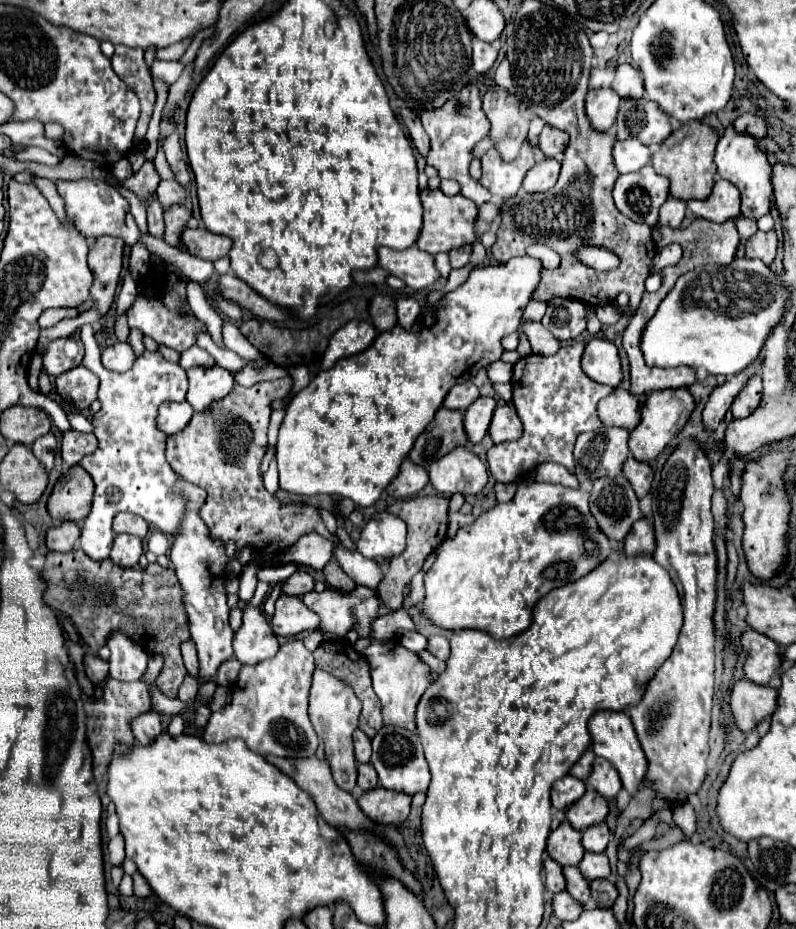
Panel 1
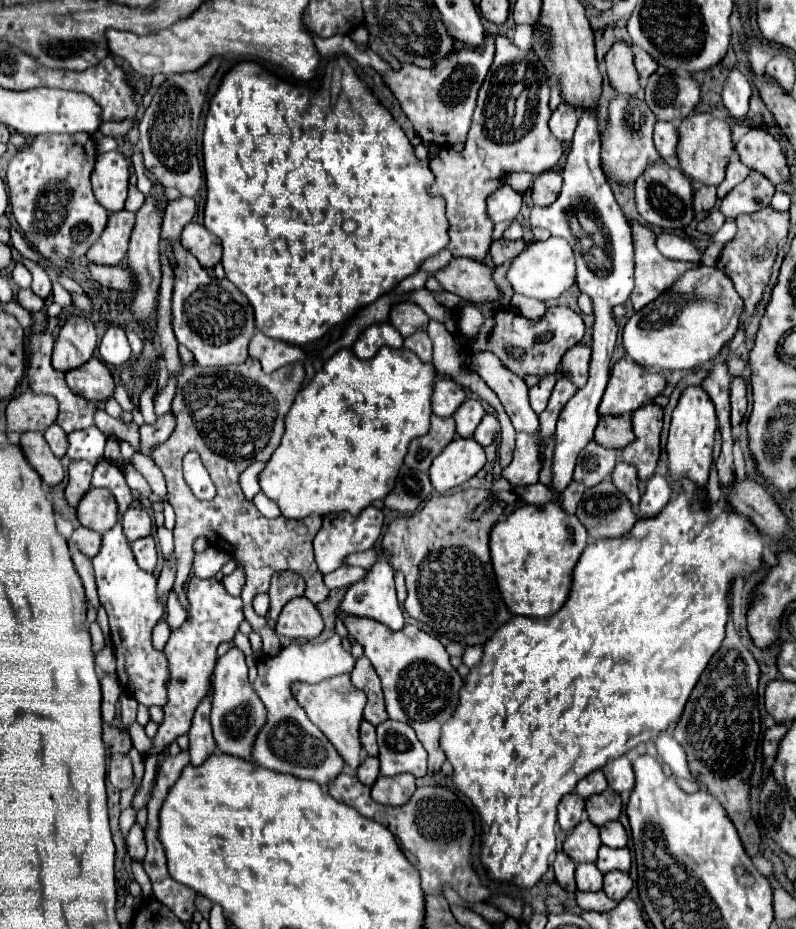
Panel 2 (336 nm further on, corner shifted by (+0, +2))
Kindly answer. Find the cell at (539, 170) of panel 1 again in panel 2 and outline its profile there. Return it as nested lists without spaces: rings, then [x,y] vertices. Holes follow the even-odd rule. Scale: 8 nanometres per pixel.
[[[557,170],[551,172],[543,172],[533,180],[531,186],[531,200],[535,206],[549,206],[557,200],[559,192],[561,192],[561,184],[563,178]]]

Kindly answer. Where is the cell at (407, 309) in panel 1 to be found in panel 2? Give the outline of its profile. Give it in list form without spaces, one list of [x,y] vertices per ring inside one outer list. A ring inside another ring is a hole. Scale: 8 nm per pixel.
[[[415,332],[411,336],[405,338],[405,344],[403,344],[407,350],[415,352],[421,360],[431,360],[431,352],[433,352],[433,346],[431,346],[431,340],[427,336],[427,332]]]

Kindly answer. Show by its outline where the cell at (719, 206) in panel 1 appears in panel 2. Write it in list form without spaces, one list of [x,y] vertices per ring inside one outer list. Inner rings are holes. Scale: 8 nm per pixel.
[[[733,160],[727,164],[727,174],[725,174],[725,180],[717,186],[717,198],[721,200],[723,196],[727,196],[727,192],[731,188],[735,188],[739,182],[743,182],[749,174],[749,168],[745,164],[741,164],[739,160]]]

